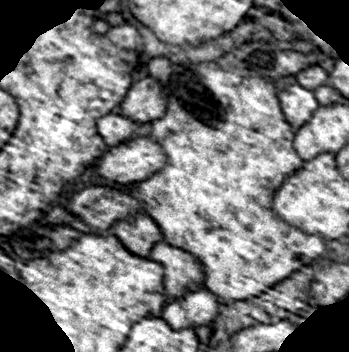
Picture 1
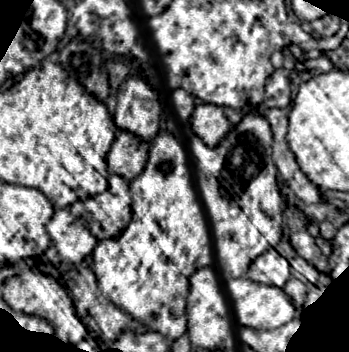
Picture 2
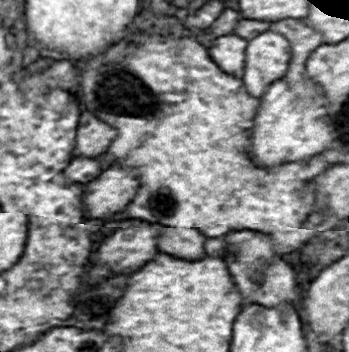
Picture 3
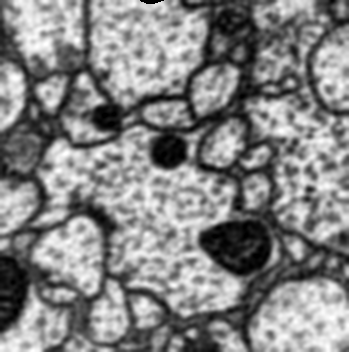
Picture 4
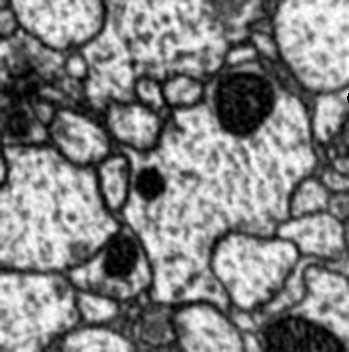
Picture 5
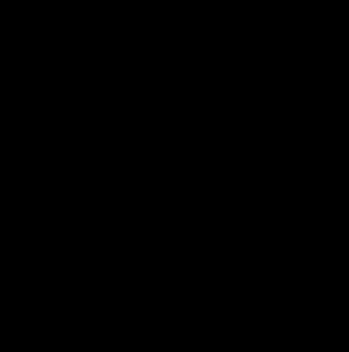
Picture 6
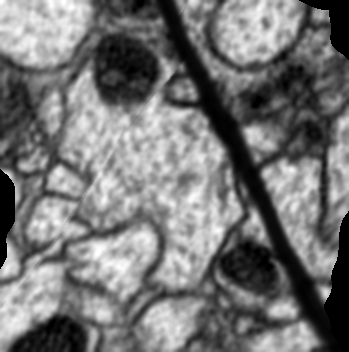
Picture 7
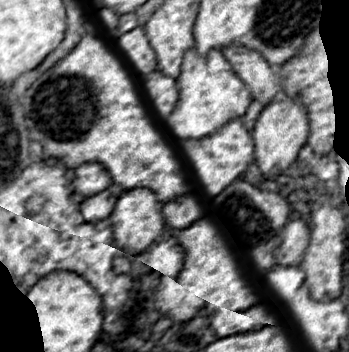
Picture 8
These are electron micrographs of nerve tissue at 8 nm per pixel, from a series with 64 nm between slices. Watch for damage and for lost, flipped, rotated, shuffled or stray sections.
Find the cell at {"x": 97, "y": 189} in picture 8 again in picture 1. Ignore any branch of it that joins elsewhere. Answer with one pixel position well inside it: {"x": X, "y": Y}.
{"x": 147, "y": 101}

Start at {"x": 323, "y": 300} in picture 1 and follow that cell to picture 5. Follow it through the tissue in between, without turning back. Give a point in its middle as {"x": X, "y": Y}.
{"x": 202, "y": 331}

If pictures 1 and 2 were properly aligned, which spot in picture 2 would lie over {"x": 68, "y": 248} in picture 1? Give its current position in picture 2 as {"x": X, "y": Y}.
{"x": 87, "y": 98}

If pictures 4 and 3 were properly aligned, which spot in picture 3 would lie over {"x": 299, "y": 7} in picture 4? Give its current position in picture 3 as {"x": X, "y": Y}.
{"x": 20, "y": 303}

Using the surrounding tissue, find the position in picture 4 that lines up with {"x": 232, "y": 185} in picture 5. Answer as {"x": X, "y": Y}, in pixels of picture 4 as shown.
{"x": 162, "y": 233}

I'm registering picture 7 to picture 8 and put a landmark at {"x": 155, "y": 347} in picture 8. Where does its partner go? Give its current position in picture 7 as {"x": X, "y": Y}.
{"x": 308, "y": 101}

